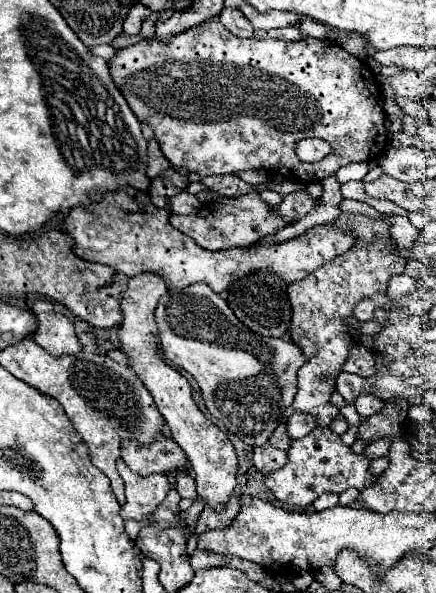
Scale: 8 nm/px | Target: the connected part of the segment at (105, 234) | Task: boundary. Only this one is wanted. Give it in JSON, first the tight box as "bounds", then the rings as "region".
{"bounds":[66,187,356,293],"region":[[[122,187],[116,193],[108,193],[104,197],[102,203],[96,203],[96,207],[82,209],[76,207],[68,213],[66,217],[66,227],[68,233],[74,239],[74,255],[90,261],[90,263],[100,263],[100,265],[108,265],[128,277],[140,275],[140,273],[156,273],[160,277],[164,277],[168,289],[184,289],[196,283],[206,283],[212,291],[222,293],[226,291],[236,279],[246,277],[252,271],[268,271],[268,273],[276,273],[280,275],[280,281],[284,283],[296,283],[304,277],[308,277],[312,271],[316,271],[324,261],[330,261],[342,253],[346,253],[348,249],[356,247],[356,235],[352,235],[350,231],[342,231],[338,229],[338,225],[314,225],[312,229],[308,229],[306,233],[302,233],[300,237],[288,239],[284,243],[274,243],[274,245],[256,245],[256,247],[232,247],[226,251],[206,251],[200,249],[190,237],[186,237],[184,233],[180,233],[178,229],[174,229],[168,223],[168,211],[166,209],[158,209],[152,205],[148,193],[132,189],[132,187]]]}

